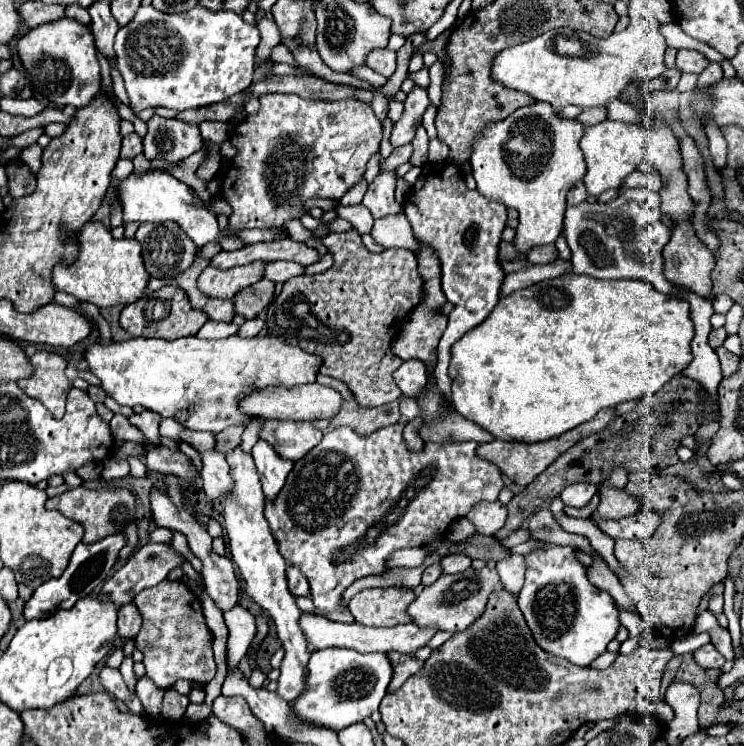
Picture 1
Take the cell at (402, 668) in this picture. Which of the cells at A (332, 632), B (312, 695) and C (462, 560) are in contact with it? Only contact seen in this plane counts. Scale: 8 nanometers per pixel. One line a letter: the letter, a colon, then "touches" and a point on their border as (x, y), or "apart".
A: touches (400, 651)
B: touches (392, 670)
C: apart

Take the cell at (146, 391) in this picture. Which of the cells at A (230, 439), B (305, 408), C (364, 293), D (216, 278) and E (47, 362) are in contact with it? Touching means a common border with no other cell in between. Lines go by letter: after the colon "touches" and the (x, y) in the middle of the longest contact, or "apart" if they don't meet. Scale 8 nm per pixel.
A: touches (229, 427)
B: touches (266, 388)
C: touches (299, 347)
D: apart
E: apart

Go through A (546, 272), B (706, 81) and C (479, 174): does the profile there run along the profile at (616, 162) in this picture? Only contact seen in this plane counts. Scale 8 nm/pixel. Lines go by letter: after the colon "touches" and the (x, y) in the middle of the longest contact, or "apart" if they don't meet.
A: apart
B: apart
C: touches (582, 153)

